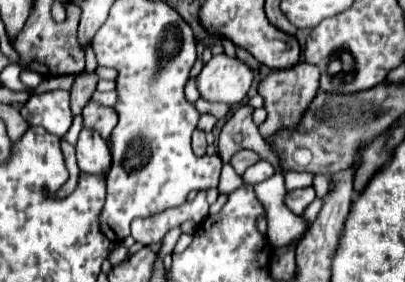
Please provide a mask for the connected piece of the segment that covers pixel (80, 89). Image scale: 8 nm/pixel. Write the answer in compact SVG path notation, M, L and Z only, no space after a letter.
M81 75L75 77L75 83L71 87L71 111L73 115L79 115L83 111L83 107L91 101L91 95L95 93L97 87L97 75Z

